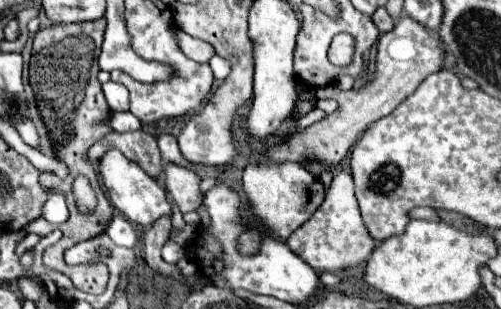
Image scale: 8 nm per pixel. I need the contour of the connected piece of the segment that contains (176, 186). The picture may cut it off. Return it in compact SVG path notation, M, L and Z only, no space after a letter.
M166 163L164 185L172 201L182 211L182 215L194 211L200 205L200 177L196 177L194 171L174 165L174 163Z

